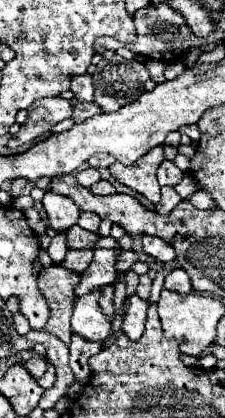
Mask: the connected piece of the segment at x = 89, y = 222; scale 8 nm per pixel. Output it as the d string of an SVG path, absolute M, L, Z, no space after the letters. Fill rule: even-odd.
M81 211L81 219L79 219L79 221L81 221L79 227L87 229L87 231L93 231L93 233L99 231L99 221L101 221L99 215L93 215L93 213L89 213L89 211Z

